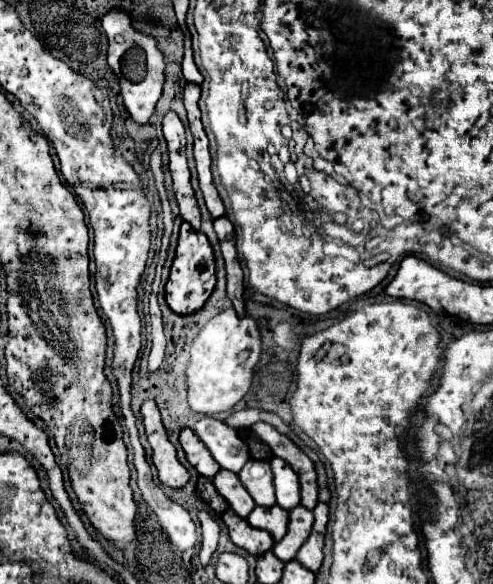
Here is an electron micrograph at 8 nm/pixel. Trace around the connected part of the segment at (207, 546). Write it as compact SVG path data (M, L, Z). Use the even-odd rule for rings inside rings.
M201 510L199 520L201 520L201 528L203 528L203 542L201 542L201 554L199 554L199 558L201 558L201 564L207 566L211 554L215 552L217 542L219 542L219 526L209 516L209 512L205 512L205 510Z

